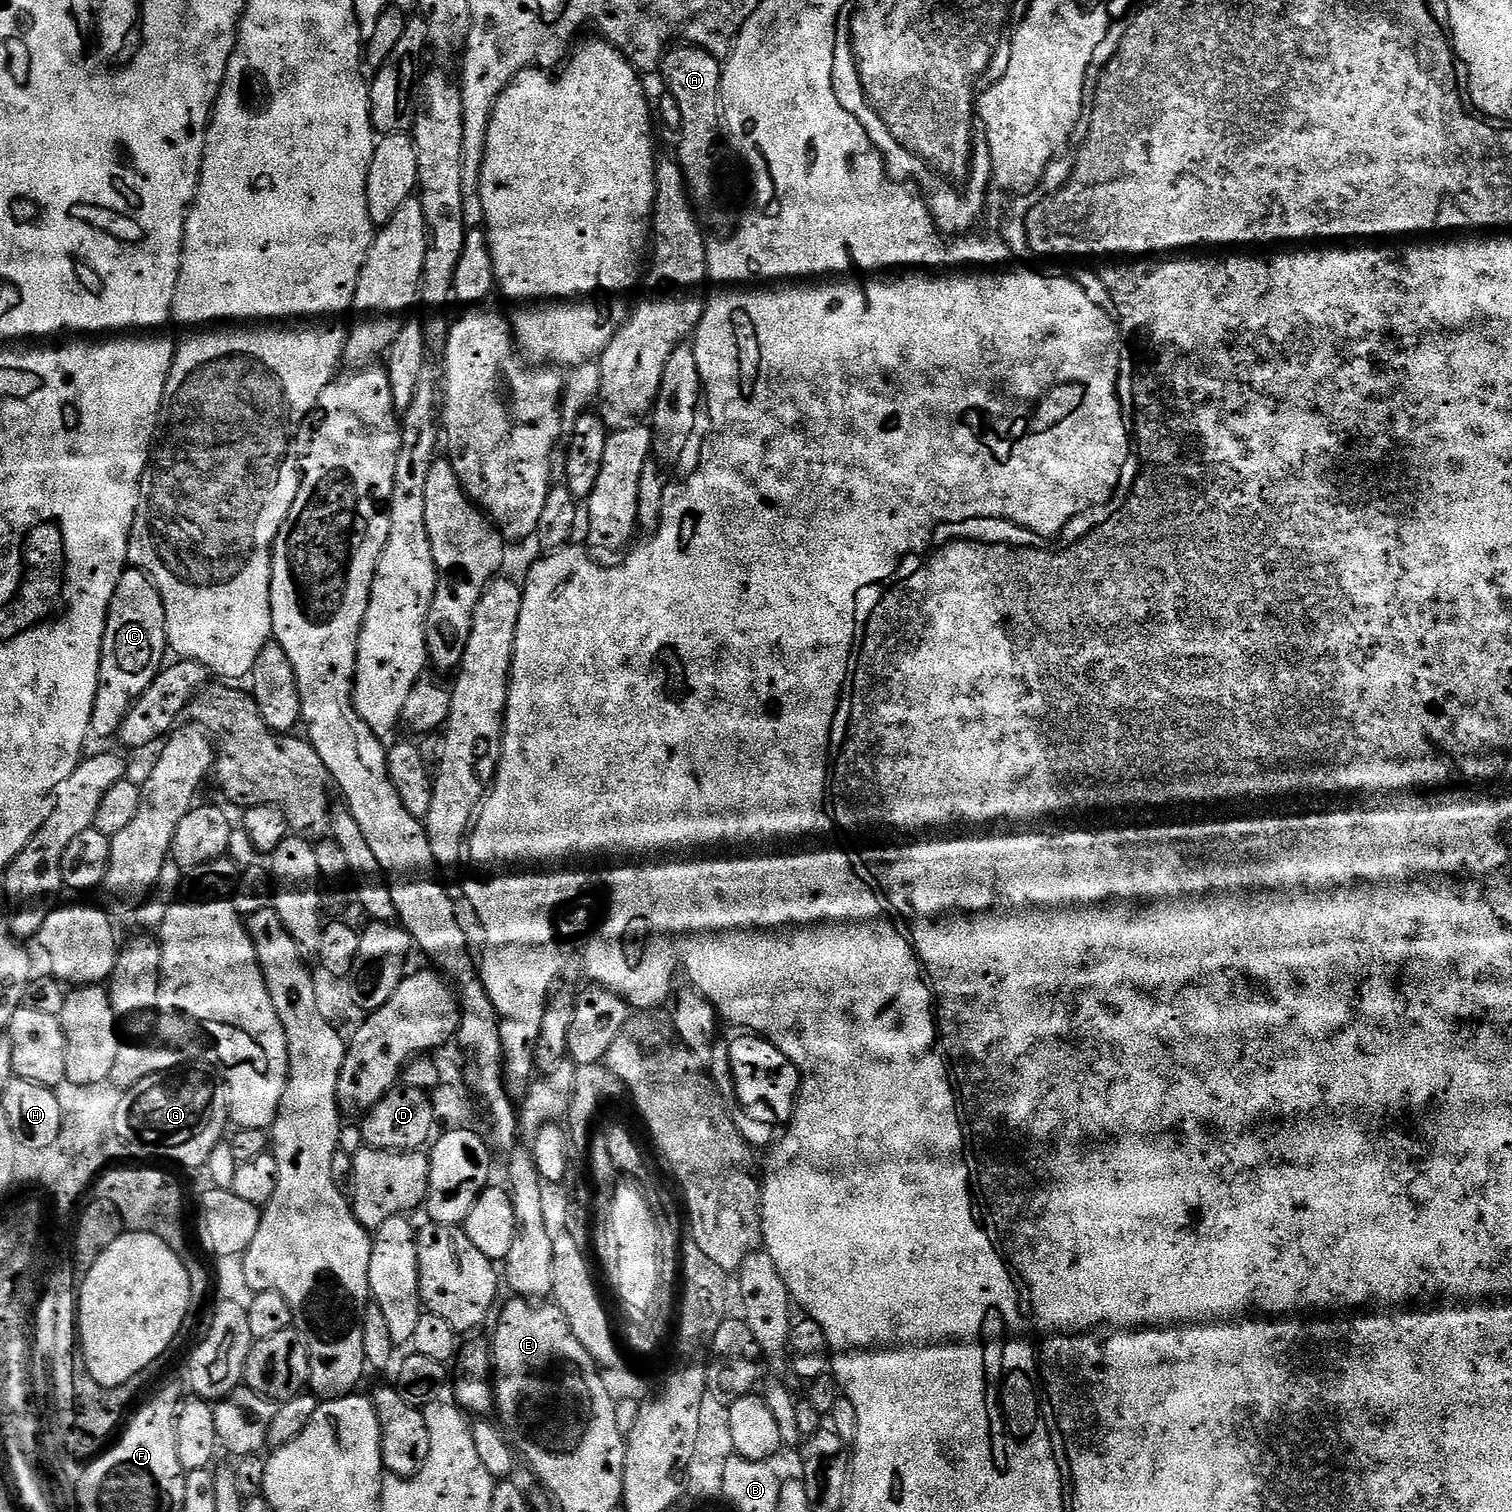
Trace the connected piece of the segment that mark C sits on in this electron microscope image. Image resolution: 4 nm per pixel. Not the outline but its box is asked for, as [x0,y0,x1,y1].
[90,567,167,737]

